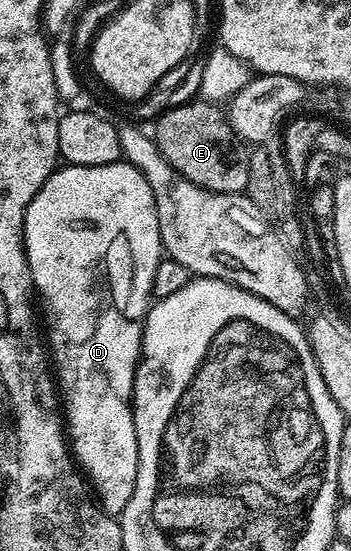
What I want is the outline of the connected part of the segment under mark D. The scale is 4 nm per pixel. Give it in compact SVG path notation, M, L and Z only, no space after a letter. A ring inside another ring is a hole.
M123 159L109 165L65 164L62 175L53 171L48 177L52 180L48 199L52 193L52 201L56 201L56 205L46 205L46 191L40 189L38 195L34 195L24 220L24 251L28 254L28 270L35 292L49 311L46 341L62 394L62 413L66 418L70 452L77 466L86 474L100 508L105 513L119 515L134 495L140 466L132 418L132 388L136 365L142 356L140 341L144 337L146 313L143 308L128 309L128 305L140 305L144 296L147 298L151 294L154 271L162 260L154 195L150 191L150 183L146 183L140 171ZM76 251L80 259L74 259ZM78 265L88 265L88 269L96 269L96 273L102 269L108 279L108 287L104 287L106 293L100 293L98 297L96 293L88 293L88 289L84 289L84 275L74 273L74 267Z

